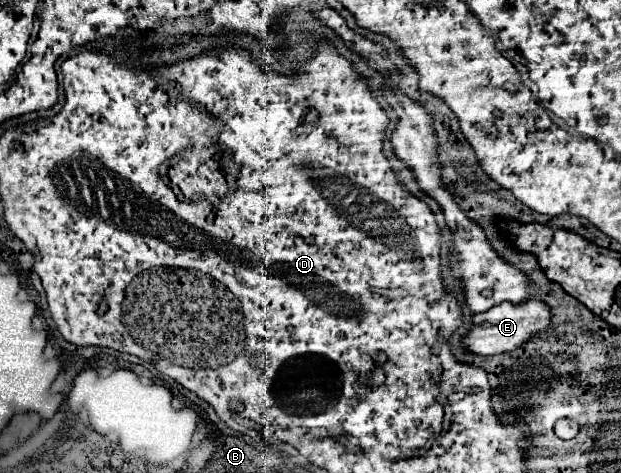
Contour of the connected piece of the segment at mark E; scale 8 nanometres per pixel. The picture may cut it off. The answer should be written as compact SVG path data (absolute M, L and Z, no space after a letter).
M531 299L523 305L501 303L497 307L491 307L485 313L477 313L473 317L473 329L471 329L469 337L465 339L465 345L471 353L477 353L477 355L511 353L511 351L523 347L533 335L545 331L549 327L549 323L551 323L551 311L539 299Z

